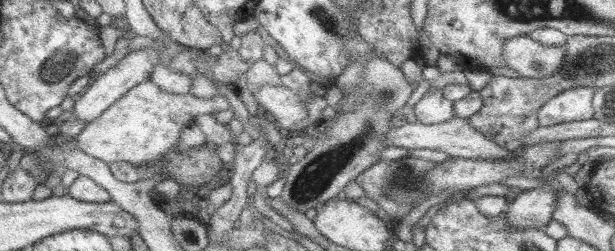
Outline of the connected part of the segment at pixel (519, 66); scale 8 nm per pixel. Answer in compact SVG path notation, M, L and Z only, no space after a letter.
M528 35L510 38L502 49L506 68L516 70L520 77L548 78L564 64L564 46L544 46Z

